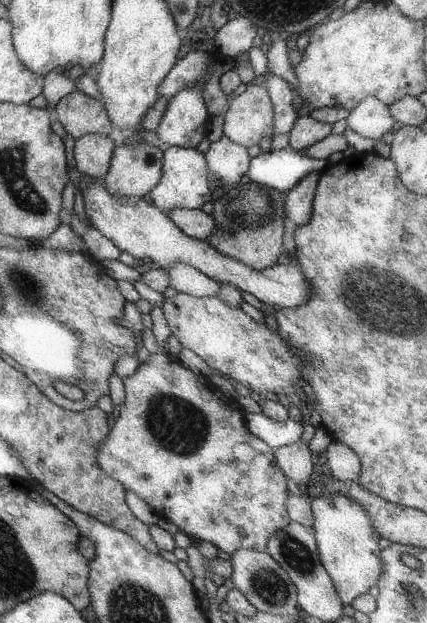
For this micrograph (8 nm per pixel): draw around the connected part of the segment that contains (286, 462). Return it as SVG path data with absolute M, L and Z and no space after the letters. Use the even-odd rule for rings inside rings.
M303 424L301 428L301 438L297 438L297 442L275 448L275 461L279 462L279 468L287 478L291 478L295 484L303 487L308 481L313 466L309 440L315 430L311 424Z

